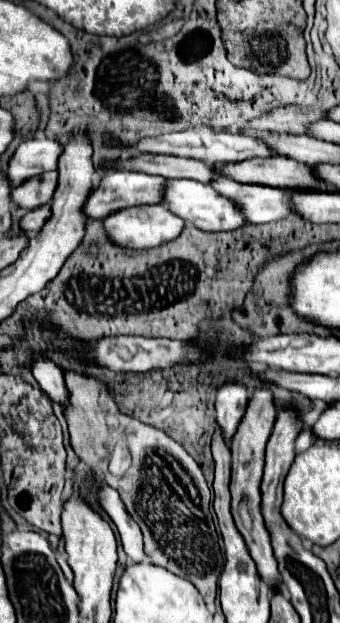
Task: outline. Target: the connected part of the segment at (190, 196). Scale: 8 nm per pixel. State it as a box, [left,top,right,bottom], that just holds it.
[163,179,245,231]

